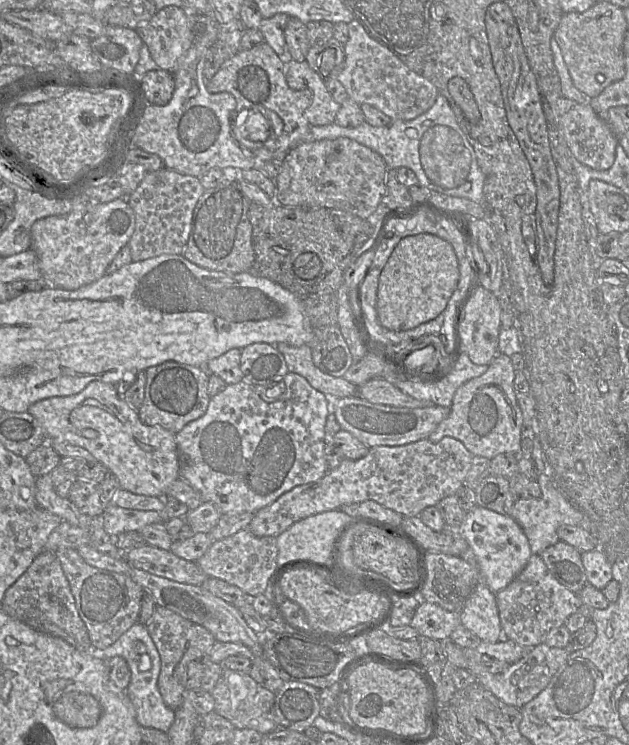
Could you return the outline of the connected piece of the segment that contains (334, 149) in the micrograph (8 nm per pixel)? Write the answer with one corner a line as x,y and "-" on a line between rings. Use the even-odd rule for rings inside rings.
345,137
304,141
294,146
282,161
282,168
275,178
277,204
285,207
329,208
350,212
368,219
386,194
388,167
380,154

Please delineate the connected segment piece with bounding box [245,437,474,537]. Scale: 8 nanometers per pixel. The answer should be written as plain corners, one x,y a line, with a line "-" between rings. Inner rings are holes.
444,437
437,443
422,439
400,446
372,447
363,458
358,460
344,458
338,467
328,470
320,480
294,487
282,494
273,503
255,512
252,521
245,529
249,529
258,537
277,537
301,519
366,500
375,501
403,516
418,516
426,507
436,506
443,498
455,495
459,488
465,485
473,457
461,441
452,437

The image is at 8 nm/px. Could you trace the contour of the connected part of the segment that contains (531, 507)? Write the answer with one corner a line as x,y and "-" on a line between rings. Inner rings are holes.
539,474
536,481
541,488
541,496
516,500
511,514
523,529
532,554
540,554
548,546
557,543
557,530
561,525
585,526
585,515
560,492
548,475

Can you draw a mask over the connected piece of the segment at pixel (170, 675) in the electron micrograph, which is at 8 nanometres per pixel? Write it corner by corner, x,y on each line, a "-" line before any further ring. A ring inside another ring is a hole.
160,606
155,607
150,621
145,626
160,656
160,673
157,680
159,693
164,704
175,711
186,693
187,665
192,661
202,660
216,640
206,628

